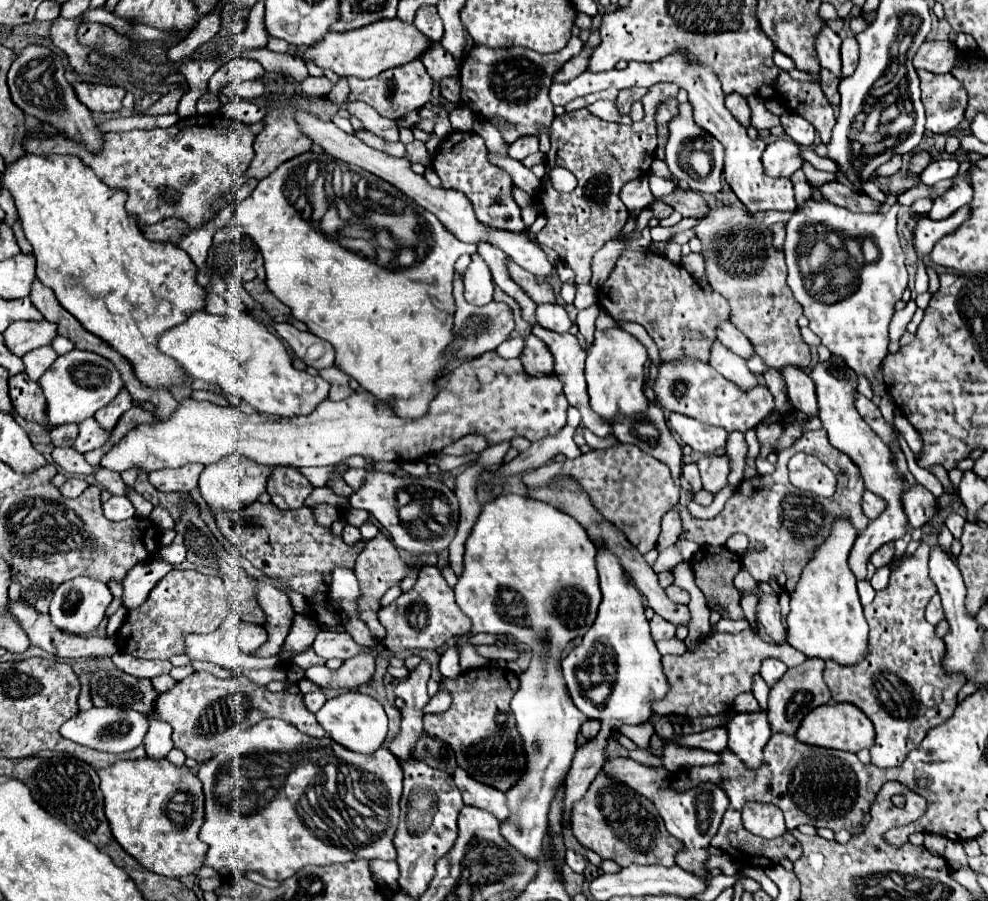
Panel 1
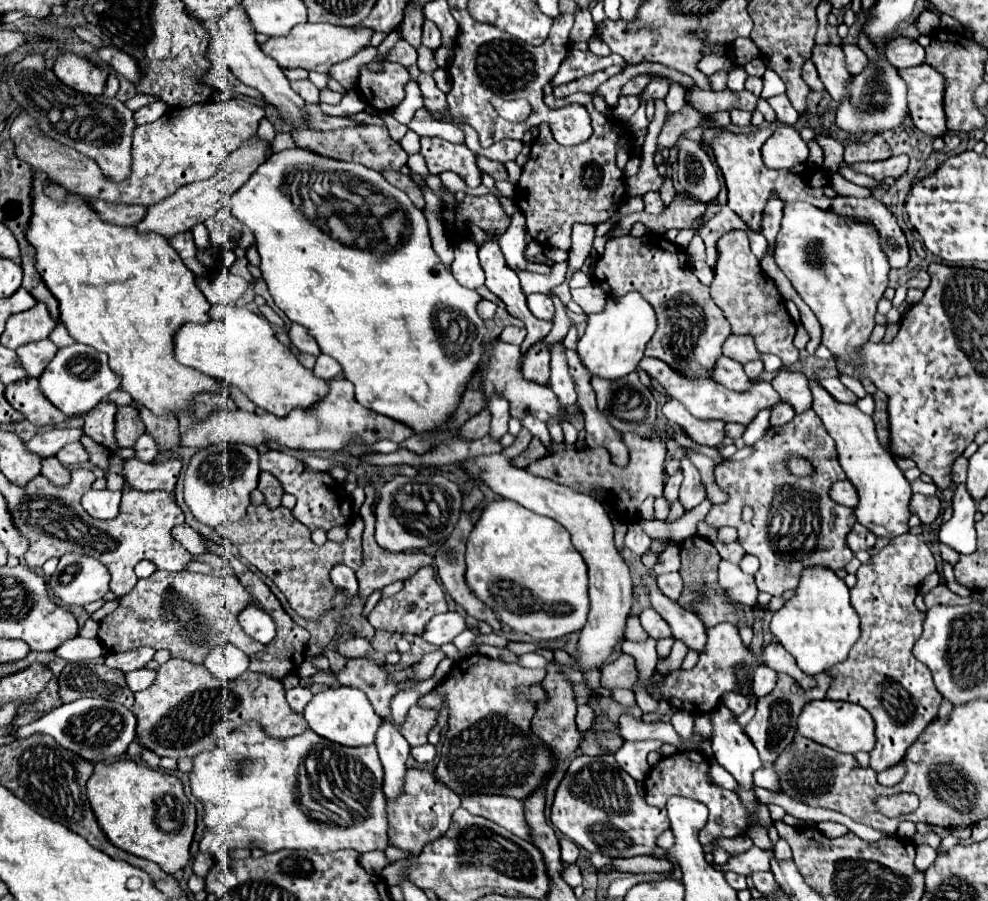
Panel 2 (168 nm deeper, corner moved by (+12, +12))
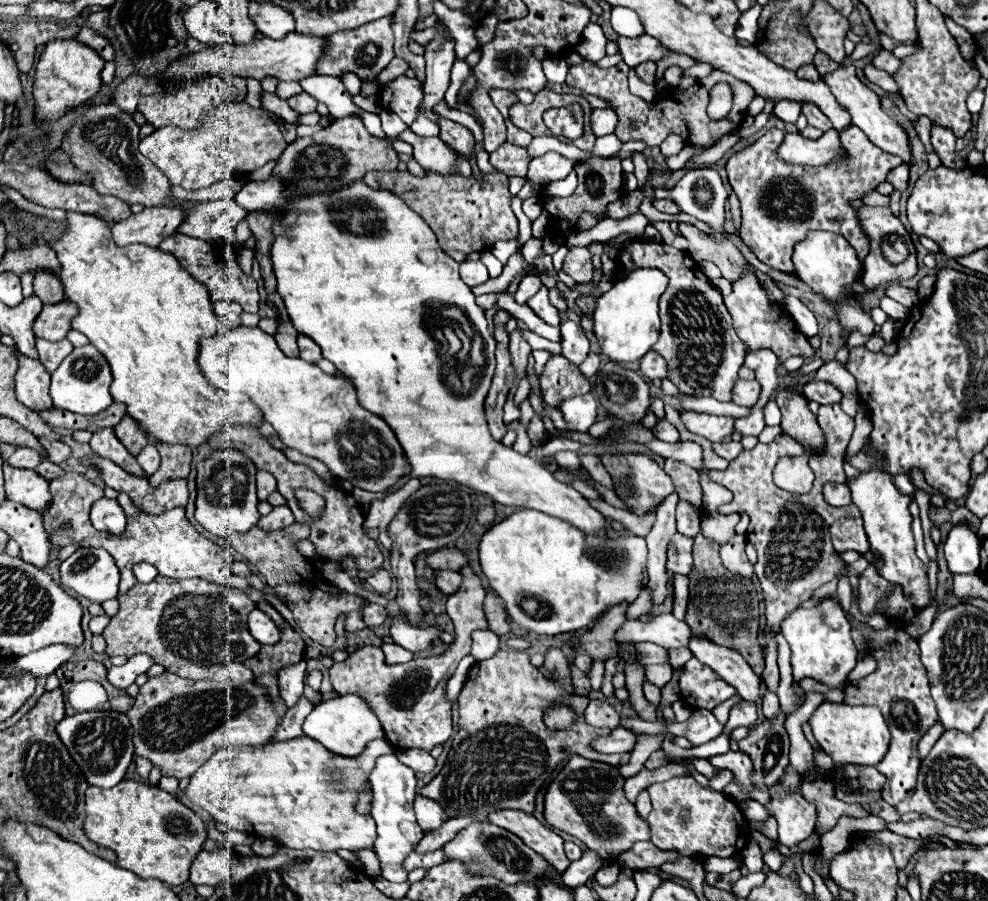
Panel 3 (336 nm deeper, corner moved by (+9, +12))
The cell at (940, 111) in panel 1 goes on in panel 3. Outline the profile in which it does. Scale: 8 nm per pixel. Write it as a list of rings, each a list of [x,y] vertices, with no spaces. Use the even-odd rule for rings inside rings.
[[[935,128],[931,130],[931,144],[937,152],[937,156],[941,158],[941,164],[953,170],[965,170],[967,162],[963,158],[959,158],[957,150],[955,150],[955,136],[953,132],[949,132],[947,128]]]

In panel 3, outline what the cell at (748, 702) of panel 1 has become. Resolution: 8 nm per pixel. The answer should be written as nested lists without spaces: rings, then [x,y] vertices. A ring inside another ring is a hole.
[[[743,700],[743,702],[739,702],[737,706],[731,708],[729,720],[725,724],[725,732],[731,732],[731,730],[735,730],[739,726],[751,728],[751,726],[755,726],[755,722],[757,722],[757,706],[753,702]]]

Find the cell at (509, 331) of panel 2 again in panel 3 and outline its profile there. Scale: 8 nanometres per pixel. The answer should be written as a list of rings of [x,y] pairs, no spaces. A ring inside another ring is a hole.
[[[523,330],[523,336],[525,336],[525,340],[529,342],[531,350],[547,350],[547,352],[551,352],[551,354],[561,354],[561,346],[555,344],[555,342],[549,342],[549,340],[545,340],[545,338],[541,338],[541,336],[529,332],[529,330]]]

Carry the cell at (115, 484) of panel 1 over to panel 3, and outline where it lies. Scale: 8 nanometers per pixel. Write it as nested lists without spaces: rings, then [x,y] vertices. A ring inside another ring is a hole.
[[[39,438],[39,442],[43,444],[43,448],[47,450],[49,460],[53,460],[55,464],[61,464],[63,460],[67,460],[71,456],[71,448],[59,440],[47,440],[47,438]]]

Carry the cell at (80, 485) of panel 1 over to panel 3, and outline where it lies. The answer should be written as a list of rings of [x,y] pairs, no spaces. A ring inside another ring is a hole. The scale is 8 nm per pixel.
[[[47,458],[37,464],[35,472],[37,472],[41,478],[45,478],[45,480],[53,480],[53,478],[57,478],[57,476],[63,474],[63,470],[61,470],[55,462],[51,462],[51,460],[47,460]]]

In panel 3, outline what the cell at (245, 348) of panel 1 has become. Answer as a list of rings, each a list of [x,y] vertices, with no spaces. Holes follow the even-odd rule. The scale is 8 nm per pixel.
[[[241,326],[241,328],[231,330],[231,332],[227,332],[227,334],[219,334],[219,336],[215,336],[215,338],[205,338],[205,340],[201,340],[199,366],[201,366],[201,372],[203,372],[203,376],[205,376],[207,380],[209,380],[209,366],[229,366],[229,368],[225,370],[225,376],[231,376],[233,384],[239,384],[239,386],[241,386],[241,390],[249,396],[249,400],[263,412],[265,420],[275,428],[275,432],[279,434],[281,442],[283,442],[285,446],[289,446],[289,448],[299,450],[299,452],[305,454],[305,456],[311,456],[311,458],[321,460],[321,462],[329,468],[329,472],[331,472],[335,478],[339,478],[339,480],[349,480],[349,482],[357,484],[361,490],[369,490],[369,492],[385,492],[387,488],[395,486],[395,484],[401,480],[401,446],[397,446],[397,438],[395,438],[393,430],[389,428],[389,424],[387,424],[385,420],[381,420],[379,416],[375,416],[375,414],[371,414],[371,412],[367,412],[367,410],[363,410],[363,408],[359,406],[359,402],[357,402],[357,398],[355,398],[355,388],[353,388],[353,384],[351,384],[347,378],[343,378],[343,376],[329,376],[329,374],[325,374],[317,364],[309,364],[309,362],[305,362],[305,360],[301,360],[301,358],[289,358],[289,356],[285,356],[285,354],[277,348],[277,342],[273,340],[273,336],[265,334],[263,330]]]

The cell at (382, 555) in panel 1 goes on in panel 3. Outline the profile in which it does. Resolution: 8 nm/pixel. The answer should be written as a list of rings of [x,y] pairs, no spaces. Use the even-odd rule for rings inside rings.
[[[443,548],[429,554],[427,562],[433,570],[459,570],[469,564],[469,558],[457,548]]]

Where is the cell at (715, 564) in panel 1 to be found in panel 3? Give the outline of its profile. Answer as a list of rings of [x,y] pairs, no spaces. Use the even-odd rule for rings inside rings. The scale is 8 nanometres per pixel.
[[[701,532],[693,542],[693,570],[689,572],[689,608],[685,622],[691,626],[693,636],[703,636],[719,646],[737,650],[757,676],[761,676],[765,662],[757,642],[759,632],[759,594],[751,578],[741,578],[729,572],[719,558],[719,544],[705,538]]]

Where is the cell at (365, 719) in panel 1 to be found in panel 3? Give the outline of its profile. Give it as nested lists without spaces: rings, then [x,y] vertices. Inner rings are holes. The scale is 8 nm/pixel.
[[[335,696],[327,702],[321,702],[313,708],[313,712],[305,718],[303,724],[303,732],[305,736],[317,740],[319,744],[323,744],[325,748],[329,748],[329,752],[339,754],[339,756],[359,756],[369,740],[375,738],[385,738],[385,732],[381,732],[381,724],[377,720],[377,716],[373,716],[369,712],[369,706],[359,698],[359,696]]]

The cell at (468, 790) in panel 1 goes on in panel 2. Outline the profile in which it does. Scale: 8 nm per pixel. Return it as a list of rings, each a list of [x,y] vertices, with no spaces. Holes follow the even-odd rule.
[[[468,794],[460,796],[462,808],[466,808],[472,814],[484,816],[498,826],[510,830],[512,834],[528,840],[526,832],[526,822],[522,820],[522,802],[510,796],[500,796],[500,794]]]

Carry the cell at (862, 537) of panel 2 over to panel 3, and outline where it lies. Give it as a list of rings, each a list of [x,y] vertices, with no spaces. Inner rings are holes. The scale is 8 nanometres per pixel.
[[[861,518],[837,520],[829,530],[831,530],[833,548],[837,548],[837,552],[845,552],[845,550],[855,550],[859,554],[869,552],[869,542]]]

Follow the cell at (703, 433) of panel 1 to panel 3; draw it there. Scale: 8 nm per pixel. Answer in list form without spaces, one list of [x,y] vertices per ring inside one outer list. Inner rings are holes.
[[[687,410],[683,412],[683,422],[693,434],[699,434],[709,442],[731,442],[735,420],[729,416],[711,416]]]

